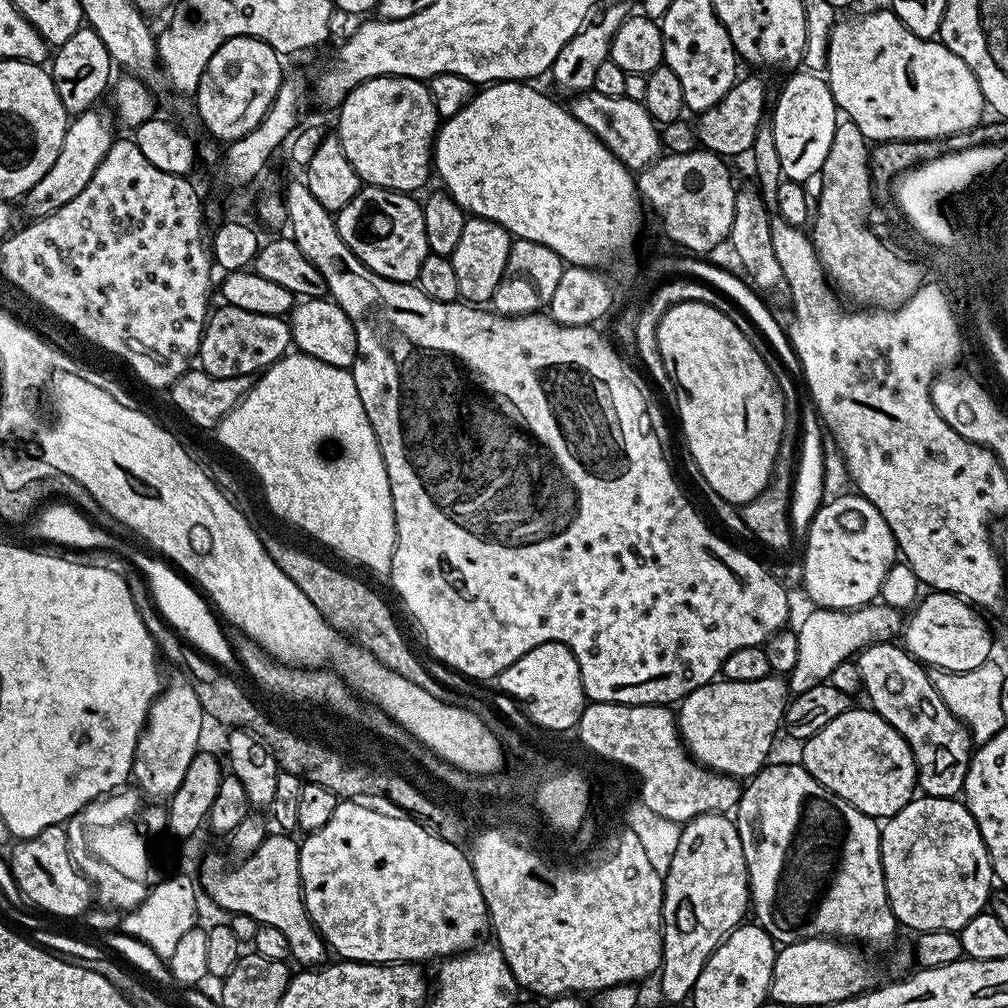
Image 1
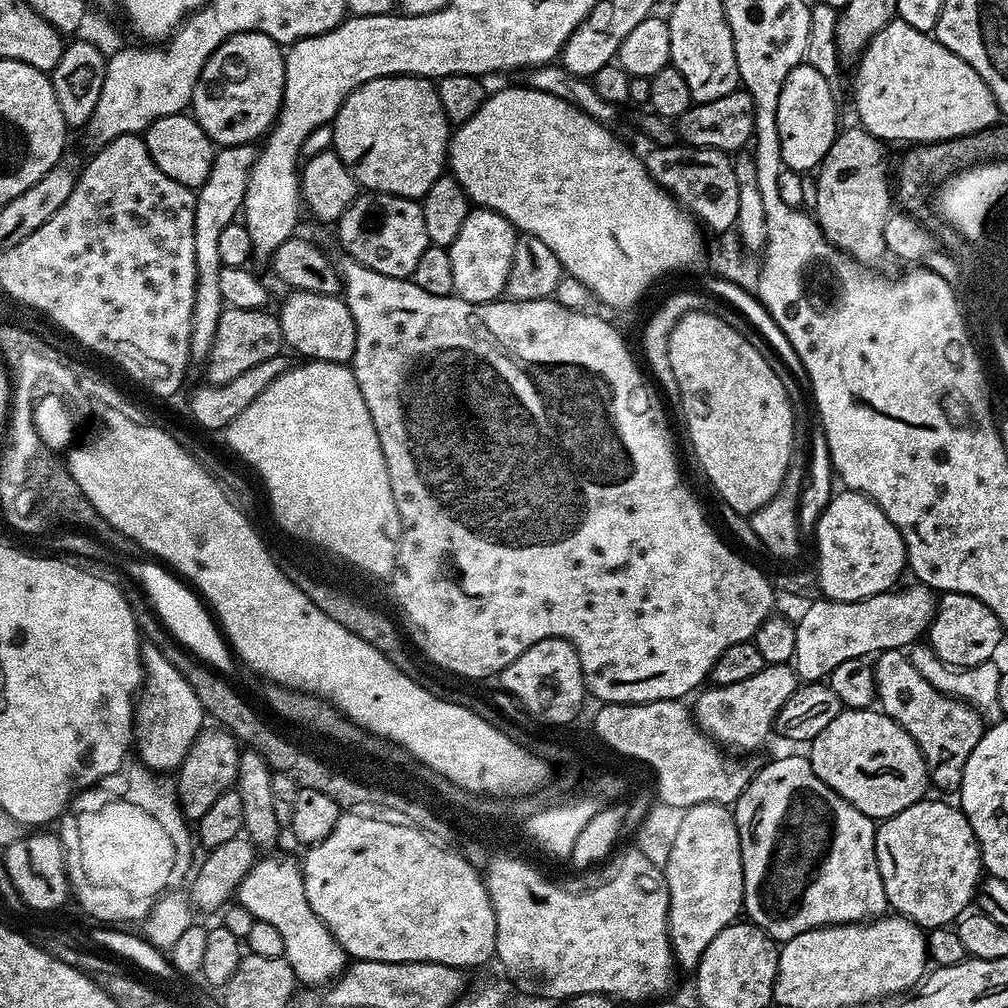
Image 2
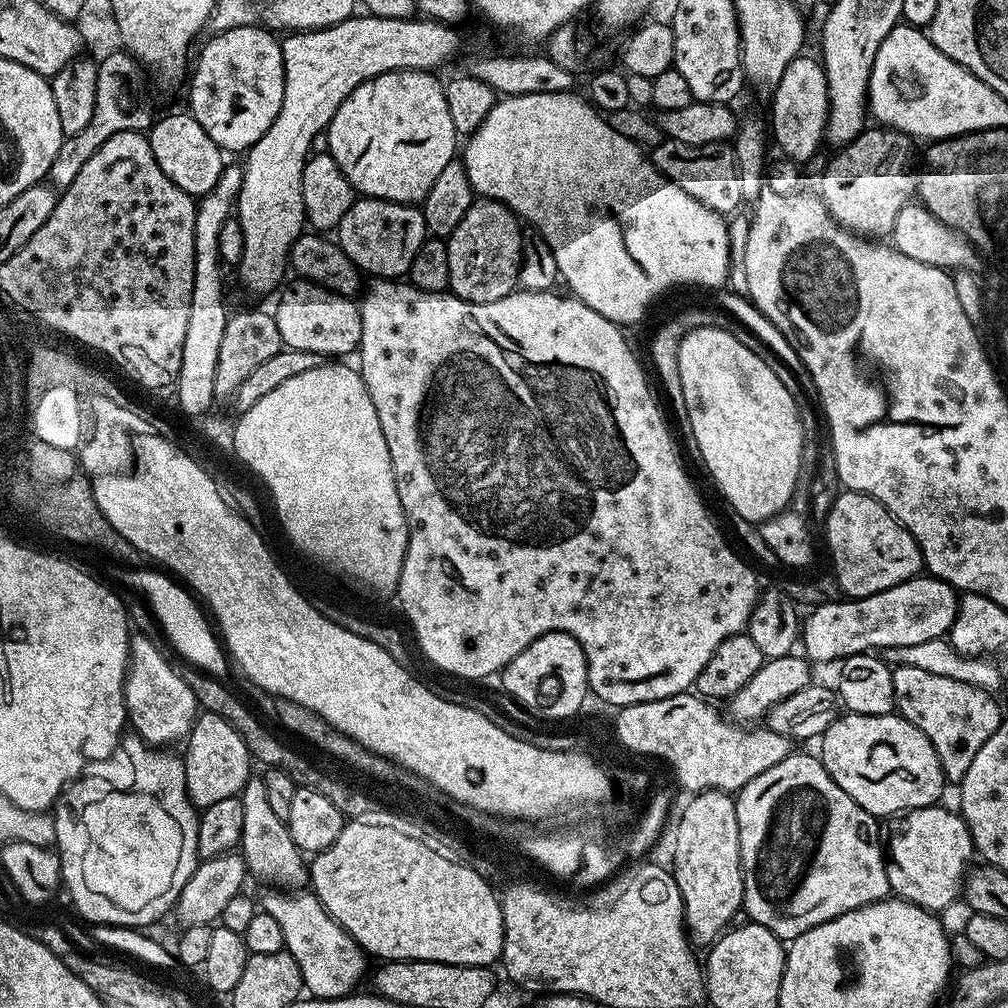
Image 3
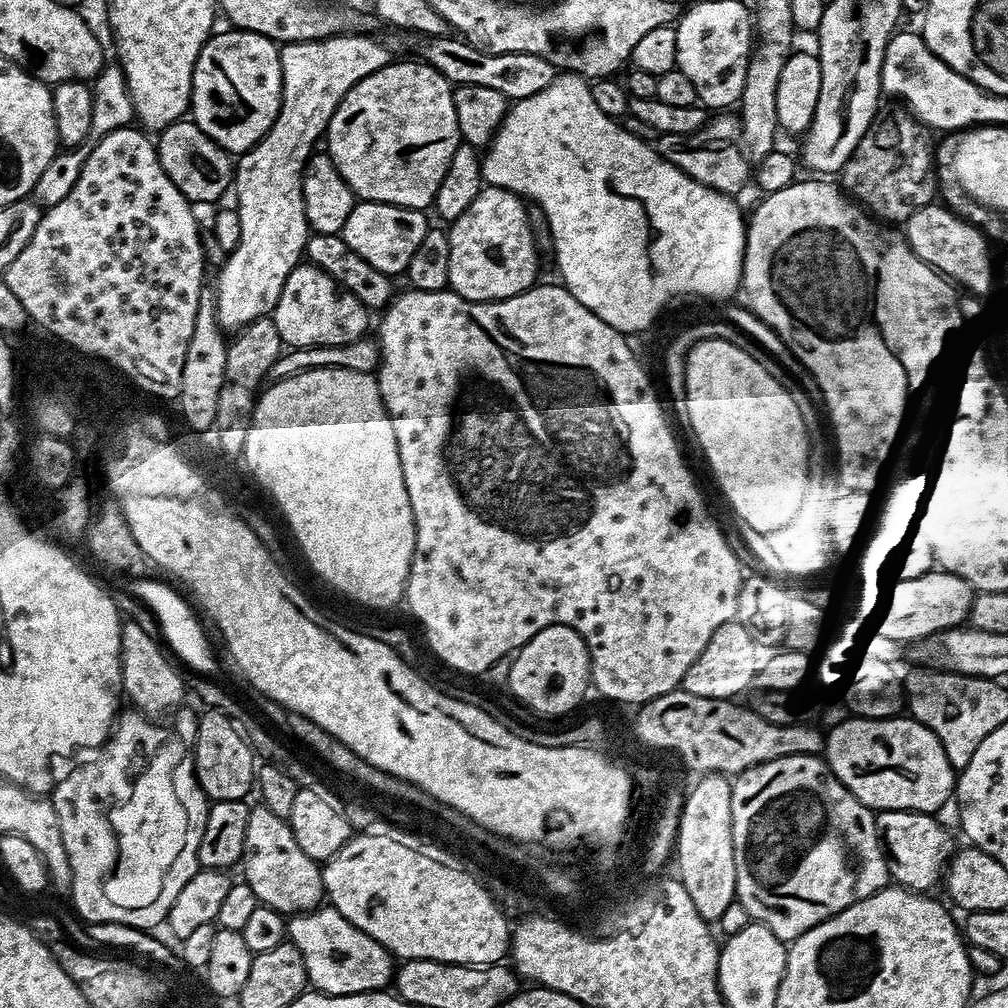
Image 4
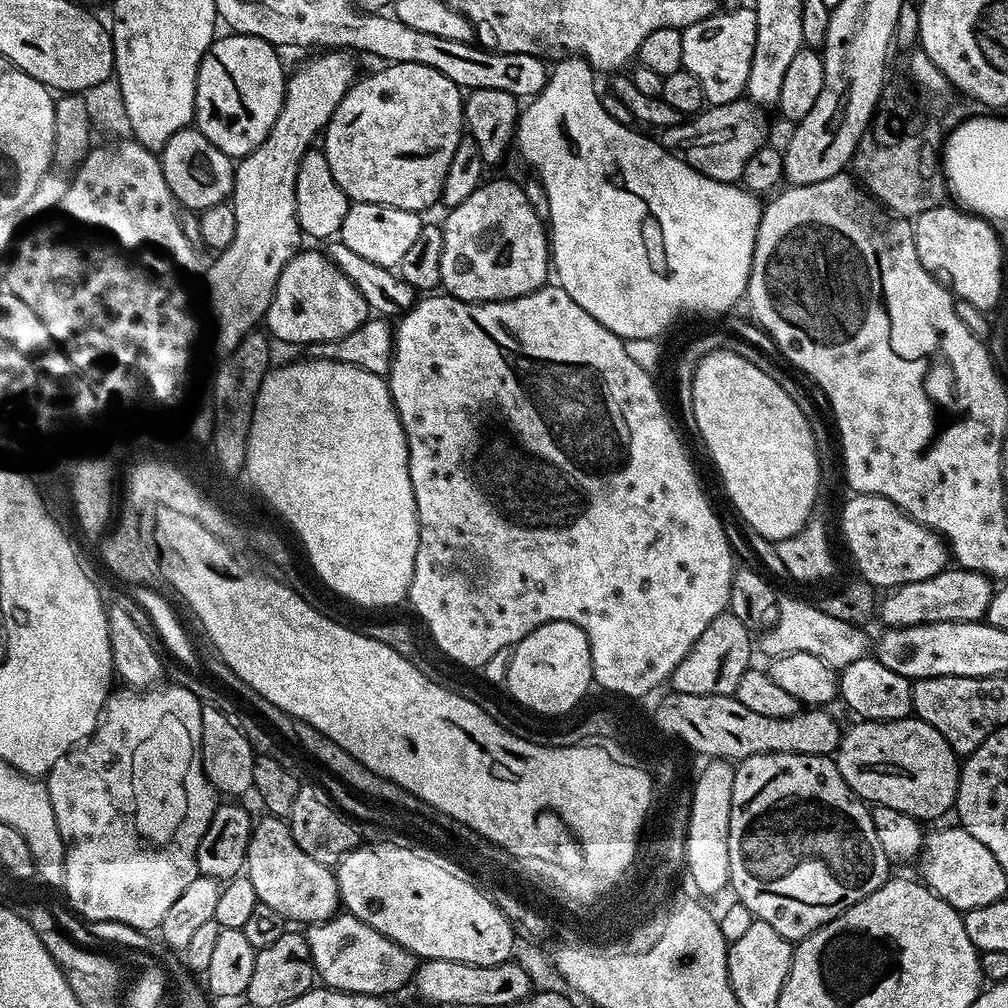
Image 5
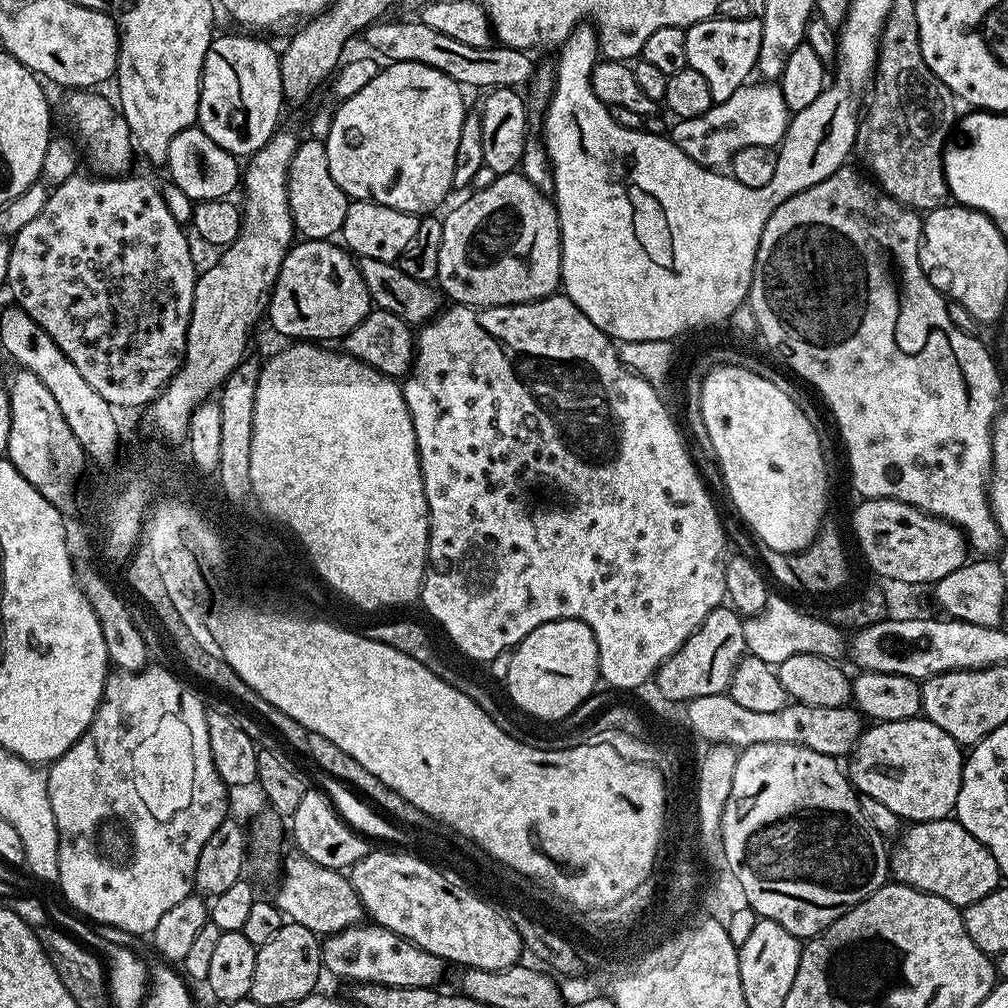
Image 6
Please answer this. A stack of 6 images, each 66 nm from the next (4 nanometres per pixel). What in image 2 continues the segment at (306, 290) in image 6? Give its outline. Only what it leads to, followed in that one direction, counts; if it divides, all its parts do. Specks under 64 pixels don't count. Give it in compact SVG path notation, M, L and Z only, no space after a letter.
M317 292L287 293L284 305L278 311L284 343L308 360L325 360L335 364L348 364L356 349L356 327L348 305L340 296L327 296Z

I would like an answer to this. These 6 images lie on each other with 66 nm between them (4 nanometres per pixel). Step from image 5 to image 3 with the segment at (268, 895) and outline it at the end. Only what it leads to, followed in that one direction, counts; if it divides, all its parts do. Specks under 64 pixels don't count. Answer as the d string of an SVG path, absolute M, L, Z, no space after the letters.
M263 779L248 780L239 797L242 802L242 838L238 851L243 856L249 873L253 877L265 880L268 886L275 886L280 890L303 889L310 880L309 865L300 849L296 847L294 838L290 838L287 823L278 818L278 814L274 814L274 809L270 807Z

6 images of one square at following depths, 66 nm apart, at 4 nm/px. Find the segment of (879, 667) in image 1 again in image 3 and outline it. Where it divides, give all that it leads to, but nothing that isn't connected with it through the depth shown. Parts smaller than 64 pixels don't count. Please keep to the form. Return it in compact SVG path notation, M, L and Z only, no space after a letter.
M907 666L892 668L892 682L895 711L902 719L918 726L918 730L922 730L922 734L930 740L938 754L945 781L959 782L966 770L970 770L974 754L978 754L986 738L998 730L1002 713L999 702L992 697L995 695L986 688L970 686L966 682L942 678L926 670Z

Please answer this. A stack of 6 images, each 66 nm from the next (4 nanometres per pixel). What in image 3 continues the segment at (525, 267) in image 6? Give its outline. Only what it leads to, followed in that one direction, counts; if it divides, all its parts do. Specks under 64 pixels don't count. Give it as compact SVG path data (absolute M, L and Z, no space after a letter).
M473 199L470 210L466 210L466 218L458 222L446 243L450 254L450 282L448 288L451 295L462 298L466 302L481 304L482 302L498 302L498 298L506 298L517 291L520 278L521 256L523 254L522 224L516 213L497 200Z

